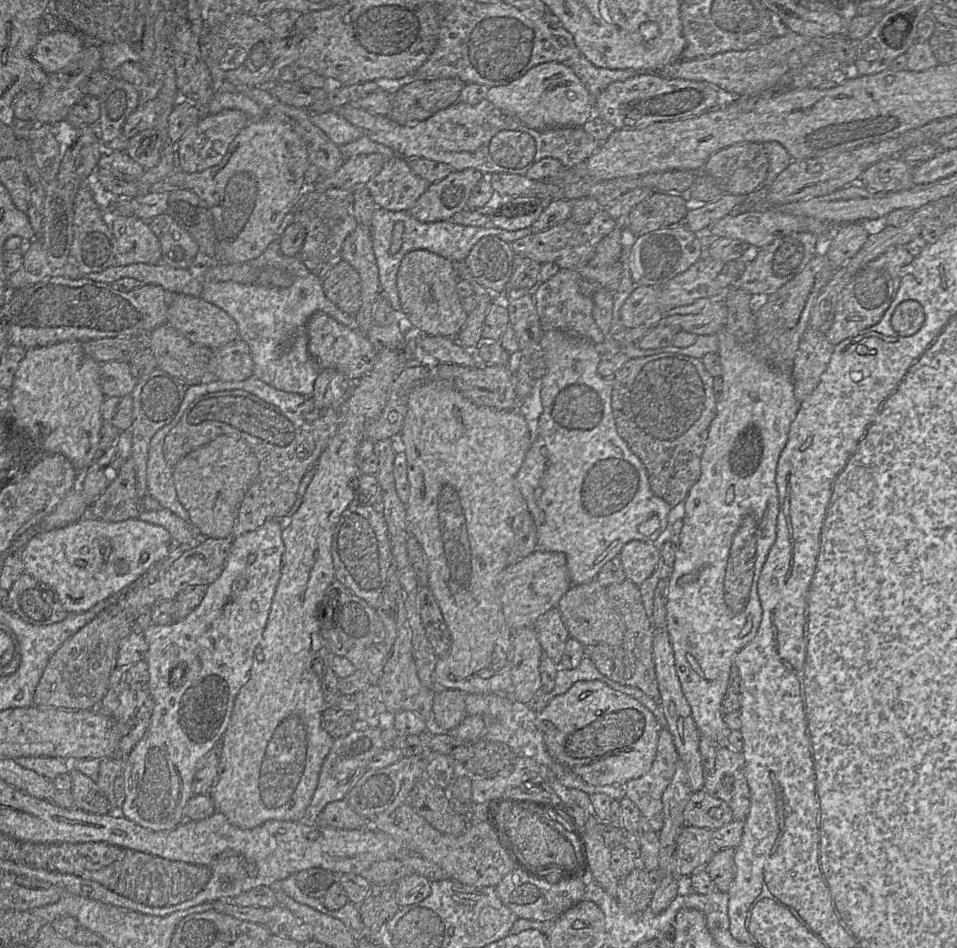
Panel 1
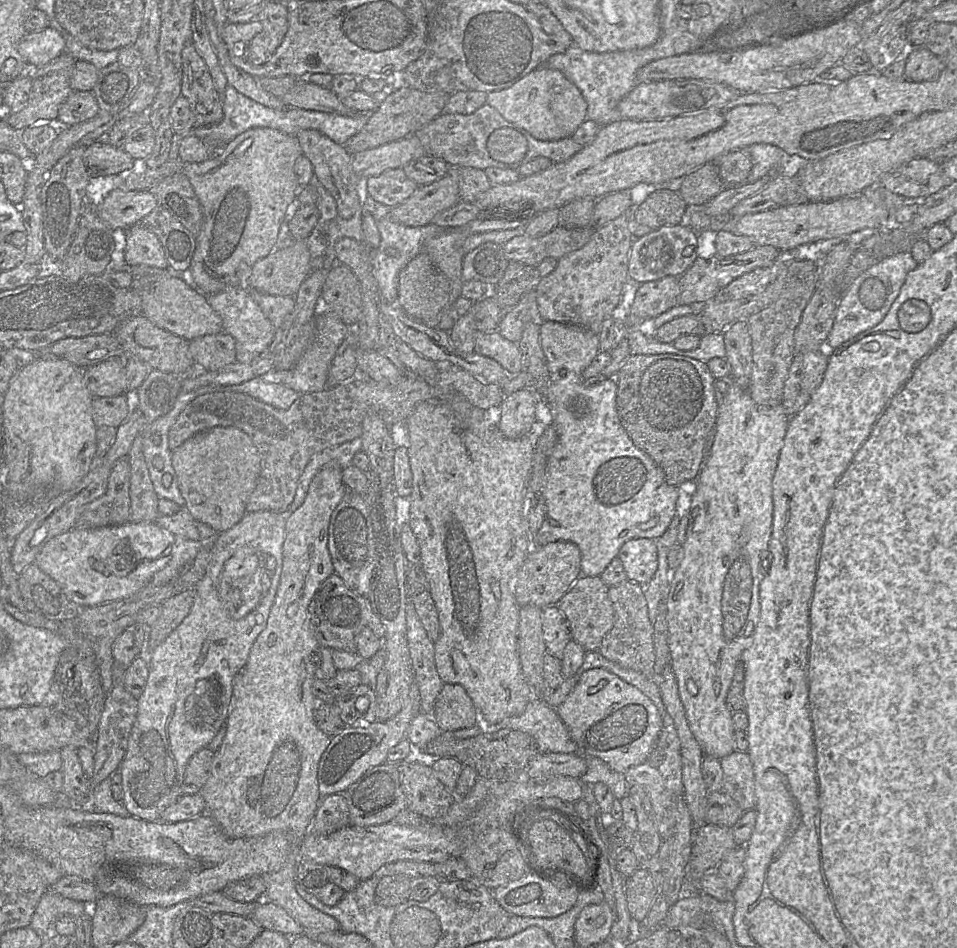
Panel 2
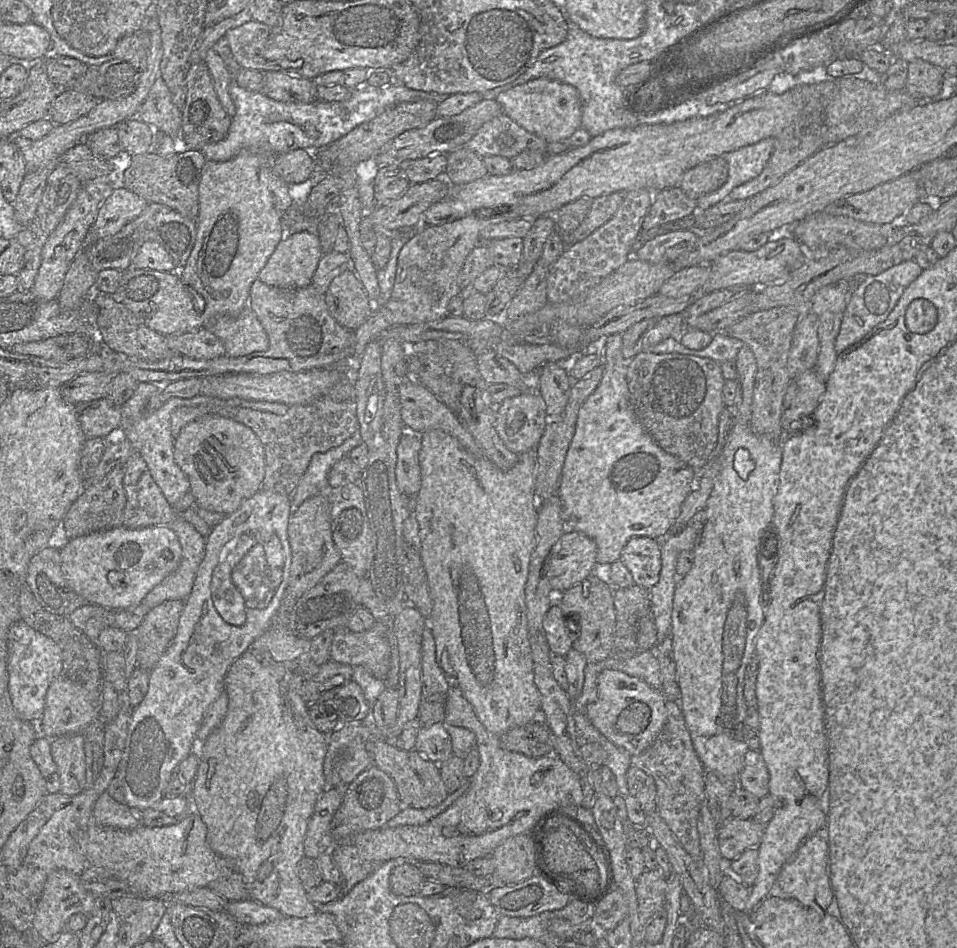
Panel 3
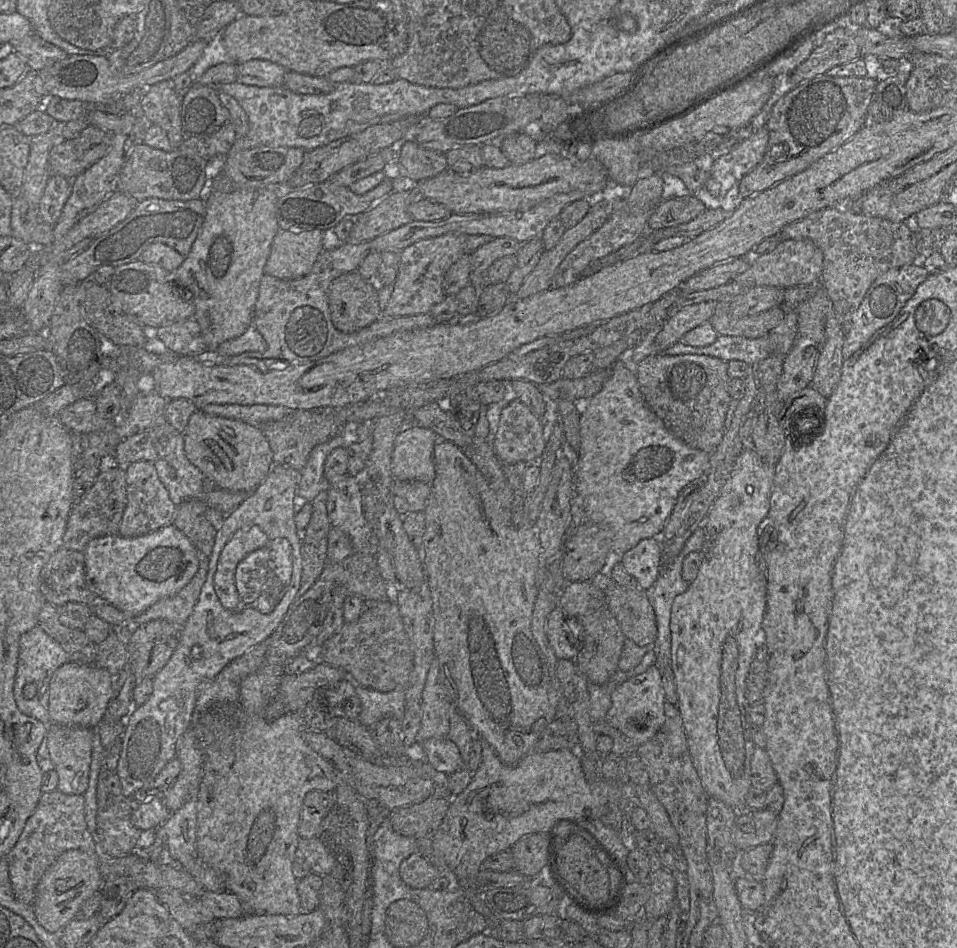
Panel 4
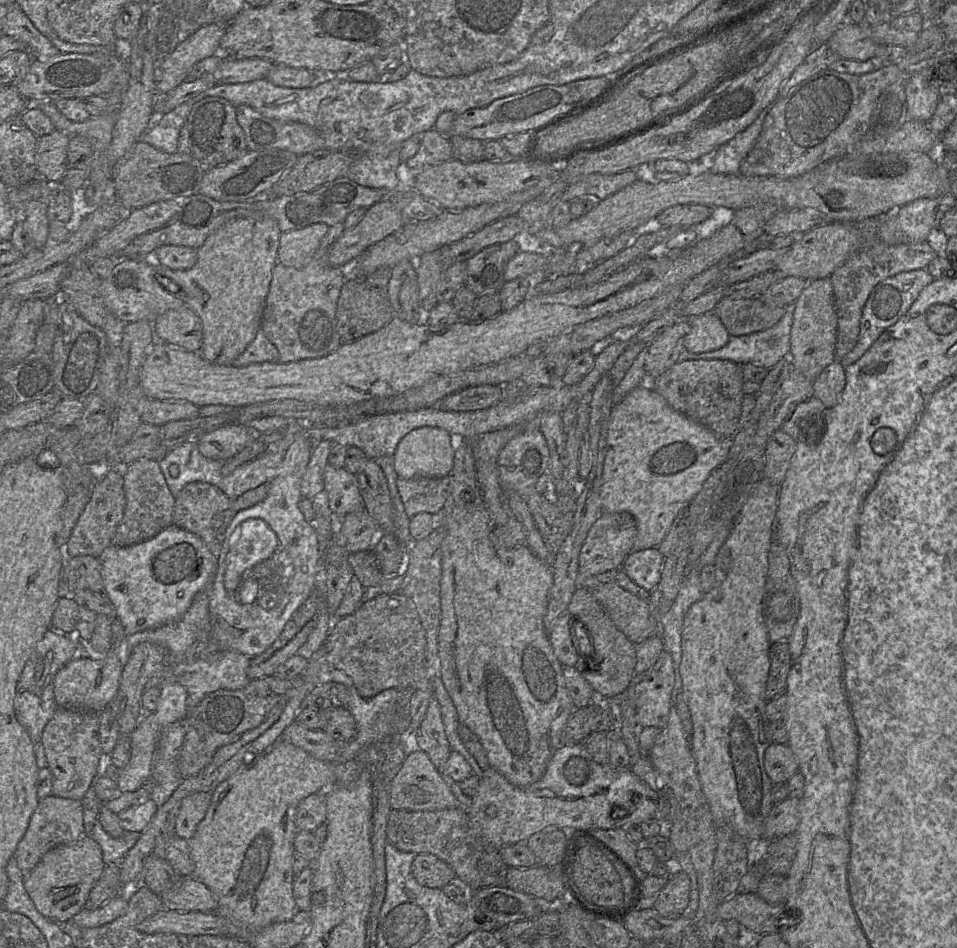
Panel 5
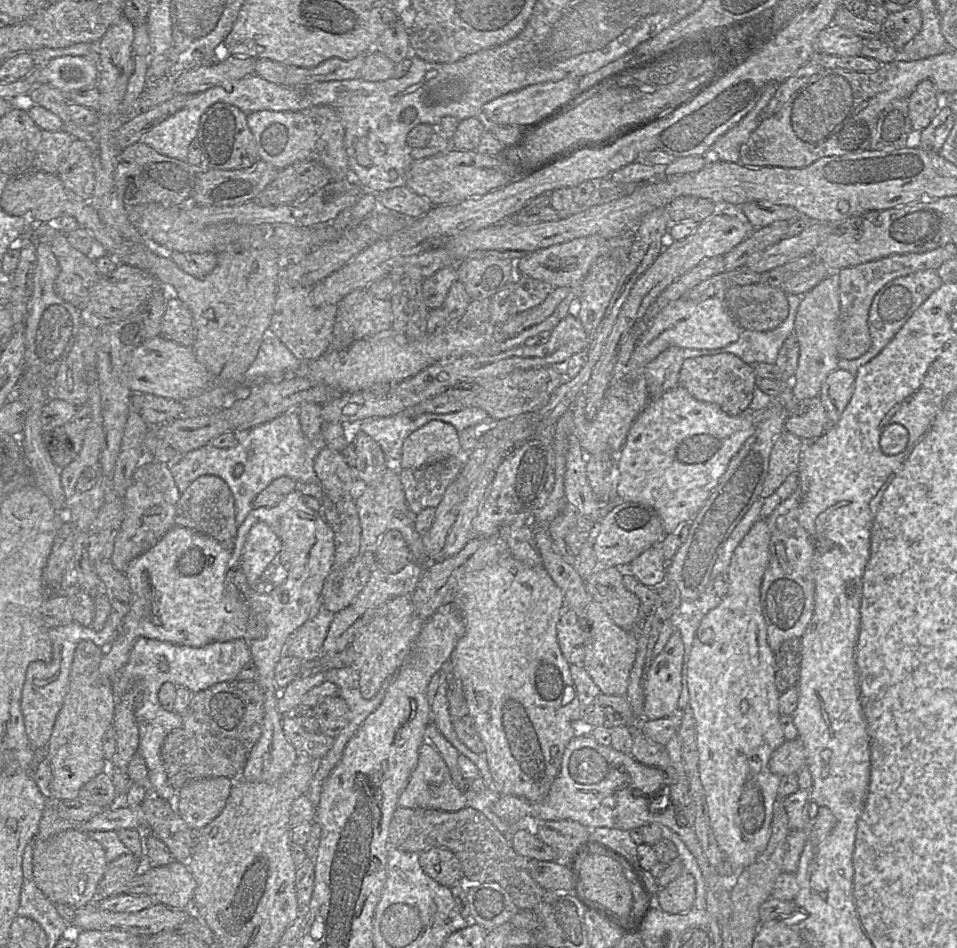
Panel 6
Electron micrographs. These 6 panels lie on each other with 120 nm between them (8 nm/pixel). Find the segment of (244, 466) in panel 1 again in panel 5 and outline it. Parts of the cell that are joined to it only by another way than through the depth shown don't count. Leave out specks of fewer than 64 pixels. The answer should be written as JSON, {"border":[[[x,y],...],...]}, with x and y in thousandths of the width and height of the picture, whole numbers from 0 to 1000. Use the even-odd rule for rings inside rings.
{"border":[[[238,447],[210,459],[206,467],[215,483],[236,486],[266,464],[256,447]]]}

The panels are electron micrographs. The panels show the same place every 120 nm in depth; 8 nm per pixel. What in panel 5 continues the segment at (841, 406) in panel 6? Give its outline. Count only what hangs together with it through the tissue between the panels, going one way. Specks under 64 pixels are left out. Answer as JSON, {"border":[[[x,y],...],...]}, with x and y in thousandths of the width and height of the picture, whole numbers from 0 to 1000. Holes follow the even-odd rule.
{"border":[[[874,379],[848,403],[850,416],[866,431],[878,422],[883,405],[883,388]]]}

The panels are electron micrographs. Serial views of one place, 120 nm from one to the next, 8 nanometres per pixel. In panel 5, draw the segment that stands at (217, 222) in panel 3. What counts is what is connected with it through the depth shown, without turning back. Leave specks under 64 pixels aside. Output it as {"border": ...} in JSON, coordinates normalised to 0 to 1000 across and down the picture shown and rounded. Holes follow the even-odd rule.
{"border":[[[281,229],[273,232],[250,230],[237,234],[206,262],[206,275],[195,285],[181,285],[163,275],[157,266],[153,270],[163,286],[164,296],[179,310],[191,316],[207,333],[211,342],[212,360],[208,373],[217,382],[240,385],[264,360],[273,346],[274,331],[284,294],[284,286],[289,277],[294,244],[289,234]]]}

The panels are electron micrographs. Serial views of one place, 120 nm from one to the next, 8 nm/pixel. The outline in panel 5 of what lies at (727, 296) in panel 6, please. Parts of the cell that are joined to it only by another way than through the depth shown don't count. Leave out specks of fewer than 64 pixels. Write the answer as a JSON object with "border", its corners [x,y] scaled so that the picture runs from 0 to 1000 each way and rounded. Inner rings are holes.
{"border":[[[794,313],[755,314],[745,326],[763,354],[776,354],[809,344],[821,325],[804,322]]]}

